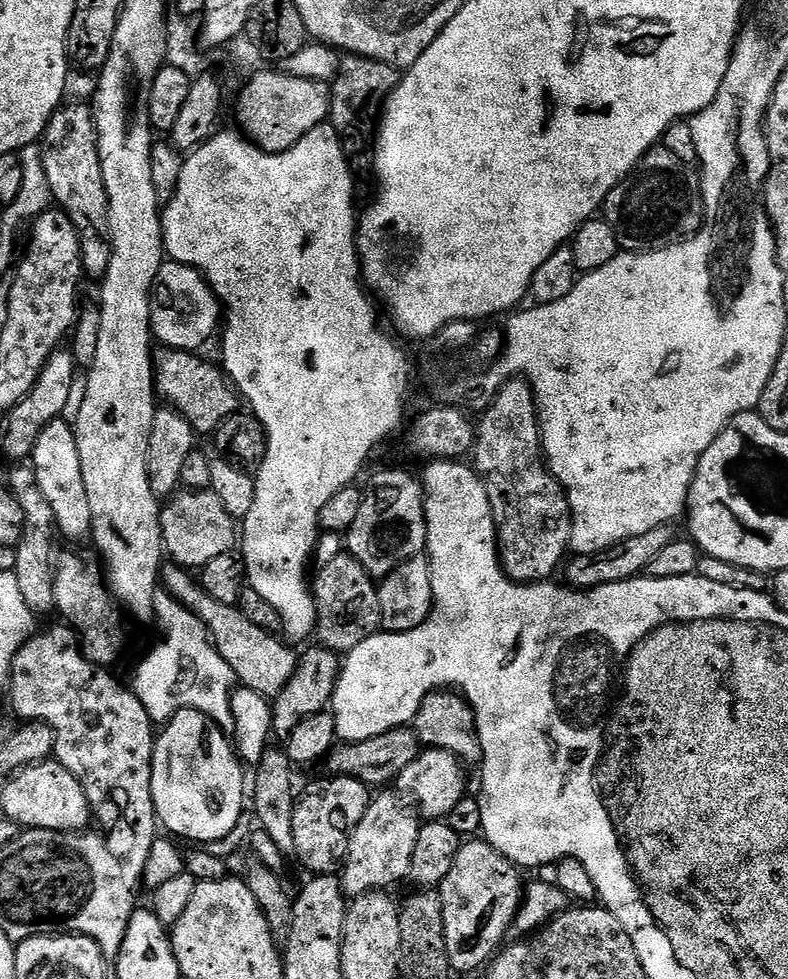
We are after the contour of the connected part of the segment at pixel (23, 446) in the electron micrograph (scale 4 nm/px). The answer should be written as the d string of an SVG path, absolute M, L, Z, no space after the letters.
M71 351L53 352L51 358L46 362L42 374L38 376L38 382L30 390L30 394L26 394L26 398L22 398L22 402L18 402L18 406L14 408L3 425L3 428L5 427L4 452L10 459L16 460L12 462L27 461L38 442L38 436L52 422L65 415L64 411L67 410L68 403L72 400L72 391L76 388L76 373L78 373L78 367Z

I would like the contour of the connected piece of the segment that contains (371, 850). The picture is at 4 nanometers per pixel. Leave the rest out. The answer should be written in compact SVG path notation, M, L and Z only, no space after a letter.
M395 795L392 796L380 796L377 800L375 797L350 838L348 854L342 865L345 897L357 898L367 895L368 892L388 890L391 889L391 884L407 877L410 858L414 856L414 842L418 842L422 820L407 803L401 802Z

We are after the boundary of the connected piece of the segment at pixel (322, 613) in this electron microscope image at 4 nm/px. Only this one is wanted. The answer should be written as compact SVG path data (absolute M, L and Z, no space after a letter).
M347 554L334 558L317 572L316 584L311 585L316 597L315 639L320 639L317 641L331 652L353 652L366 638L377 635L380 622L377 585L367 570Z

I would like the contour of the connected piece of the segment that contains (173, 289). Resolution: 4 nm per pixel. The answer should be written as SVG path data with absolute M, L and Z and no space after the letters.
M166 262L162 265L152 297L152 330L157 337L168 336L169 349L200 350L196 348L211 338L215 328L217 331L221 316L217 297L201 273L186 264Z

